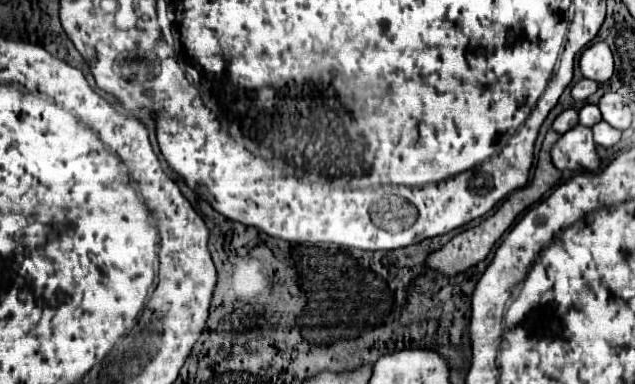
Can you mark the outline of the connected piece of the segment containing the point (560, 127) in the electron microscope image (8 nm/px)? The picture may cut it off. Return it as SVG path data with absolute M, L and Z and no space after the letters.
M569 108L569 110L561 112L561 114L555 118L555 122L553 122L553 130L555 130L555 132L559 132L559 134L565 134L567 130L571 130L571 128L573 128L573 126L577 126L577 124L579 124L577 110Z

